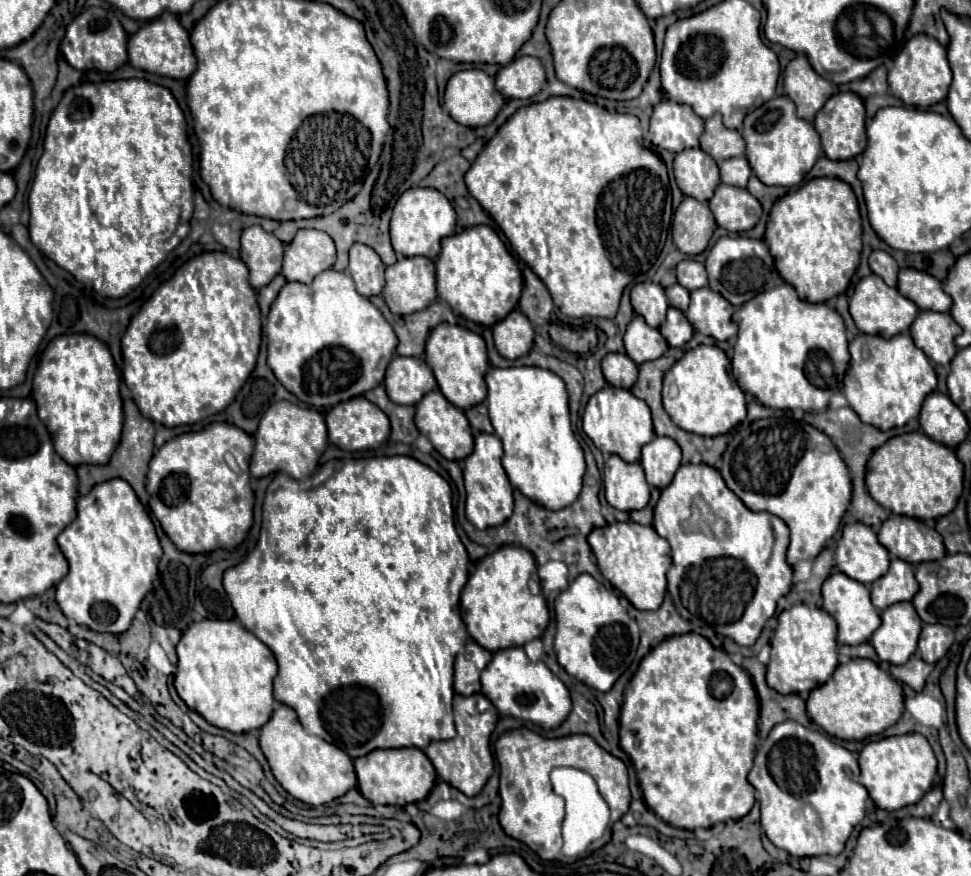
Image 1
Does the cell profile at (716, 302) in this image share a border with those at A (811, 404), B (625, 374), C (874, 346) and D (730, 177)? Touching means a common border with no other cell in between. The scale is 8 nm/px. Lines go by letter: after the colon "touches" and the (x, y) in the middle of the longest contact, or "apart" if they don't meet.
A: touches (735, 324)
B: apart
C: apart
D: apart

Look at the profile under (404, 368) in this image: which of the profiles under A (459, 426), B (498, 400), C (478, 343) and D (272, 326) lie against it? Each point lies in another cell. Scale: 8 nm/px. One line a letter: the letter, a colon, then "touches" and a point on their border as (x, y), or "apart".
A: touches (426, 394)
B: apart
C: touches (431, 372)
D: touches (387, 367)

